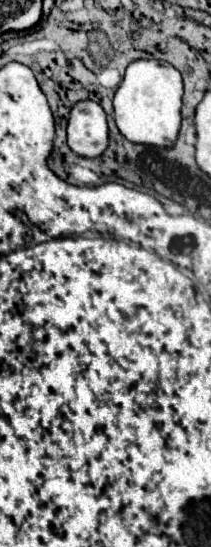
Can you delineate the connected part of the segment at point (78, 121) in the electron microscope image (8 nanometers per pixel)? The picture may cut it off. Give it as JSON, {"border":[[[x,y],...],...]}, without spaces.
{"border":[[[80,101],[68,119],[68,147],[80,157],[100,157],[108,147],[106,113],[96,101]]]}

